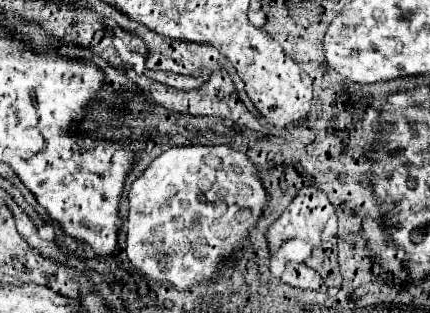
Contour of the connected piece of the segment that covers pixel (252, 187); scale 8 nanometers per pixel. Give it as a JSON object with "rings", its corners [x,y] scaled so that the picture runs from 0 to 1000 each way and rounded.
{"rings":[[[523,463],[398,470],[337,540],[300,610],[295,821],[305,821],[309,847],[356,898],[388,898],[412,923],[444,923],[463,904],[486,911],[486,898],[500,898],[509,853],[528,834],[528,815],[556,796],[565,802],[574,738],[607,693],[621,649],[626,623],[598,565],[593,527],[570,489]]]}

